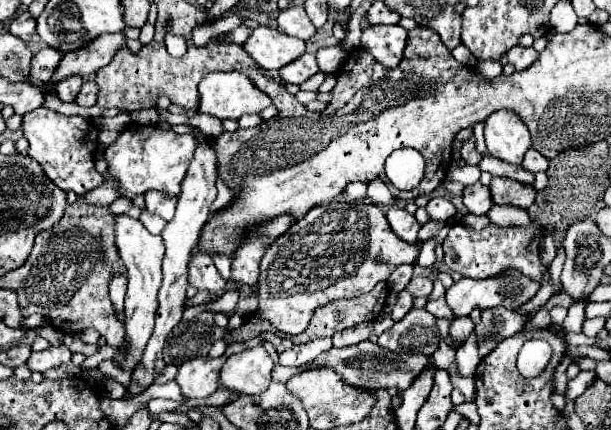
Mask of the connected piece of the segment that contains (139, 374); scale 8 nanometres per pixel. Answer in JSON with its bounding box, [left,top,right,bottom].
[129,143,217,393]

